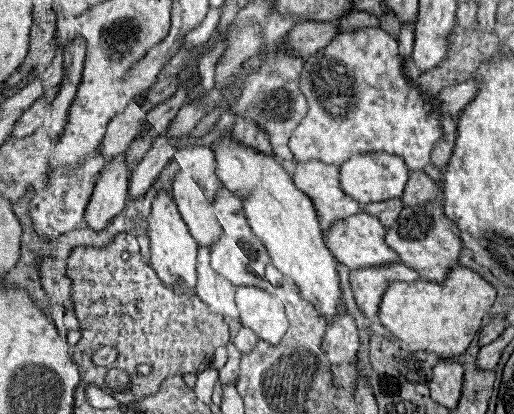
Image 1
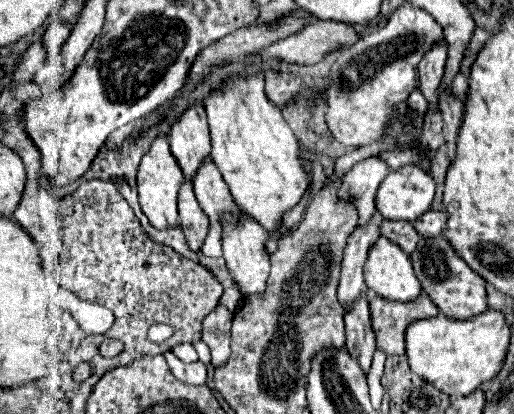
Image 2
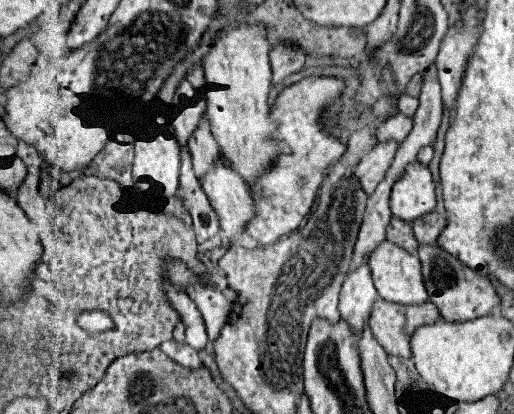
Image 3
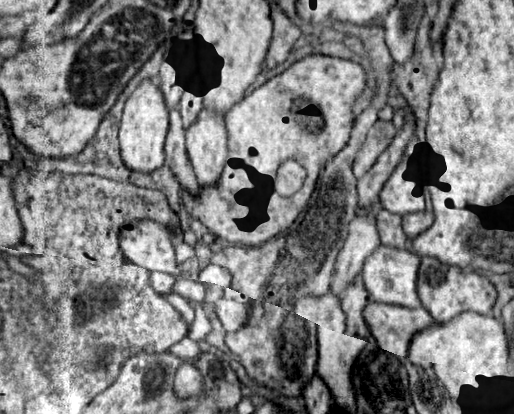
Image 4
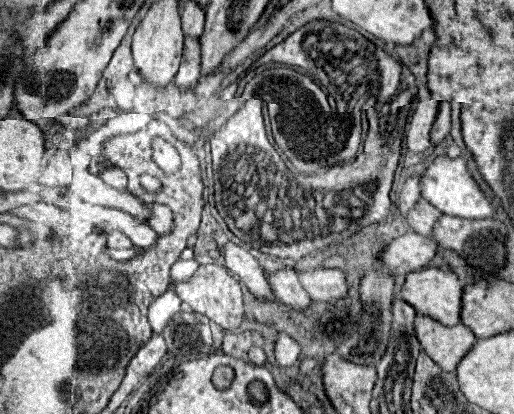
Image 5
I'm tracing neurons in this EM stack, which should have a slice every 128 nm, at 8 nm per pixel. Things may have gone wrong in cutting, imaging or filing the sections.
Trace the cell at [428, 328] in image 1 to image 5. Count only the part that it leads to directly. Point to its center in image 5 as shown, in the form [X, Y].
[509, 374]

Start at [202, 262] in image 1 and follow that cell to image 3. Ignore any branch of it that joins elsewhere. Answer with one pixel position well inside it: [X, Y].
[206, 224]

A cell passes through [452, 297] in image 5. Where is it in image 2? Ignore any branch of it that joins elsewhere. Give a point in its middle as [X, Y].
[389, 273]

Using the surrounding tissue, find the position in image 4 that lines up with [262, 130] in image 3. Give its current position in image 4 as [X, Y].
[249, 127]

